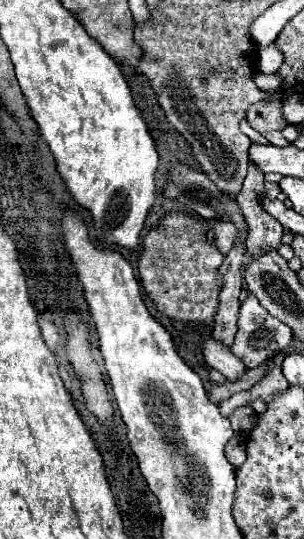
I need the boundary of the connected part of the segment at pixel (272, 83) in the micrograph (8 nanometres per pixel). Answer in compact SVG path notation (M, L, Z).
M257 73L255 77L253 77L253 81L259 85L259 89L263 89L263 91L275 91L275 89L279 89L281 87L281 79L279 79L279 75L275 75L275 73L271 73L271 75L263 75L263 73Z

